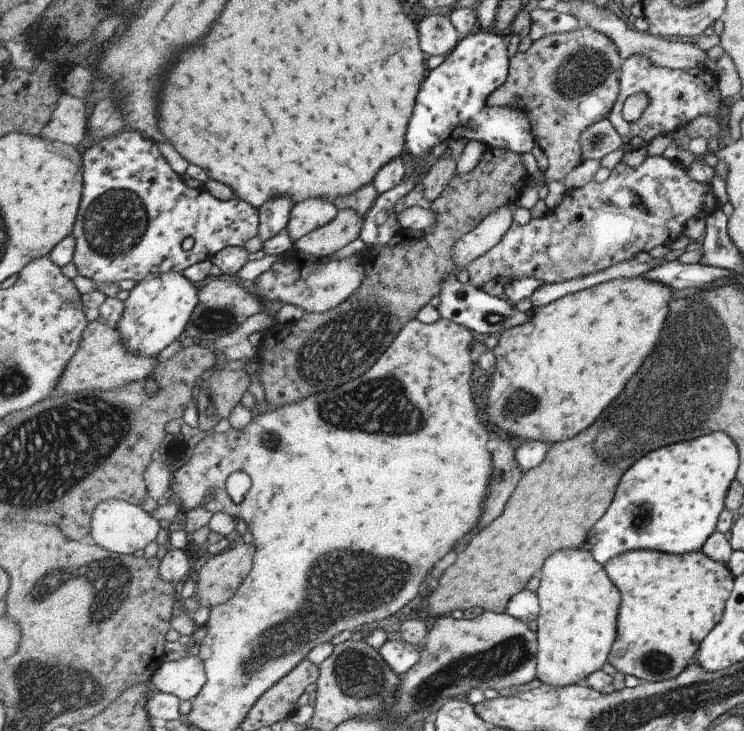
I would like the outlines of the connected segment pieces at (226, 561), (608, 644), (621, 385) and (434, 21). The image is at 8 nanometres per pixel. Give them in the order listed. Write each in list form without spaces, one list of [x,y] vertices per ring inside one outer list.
[[[240,537],[237,542],[233,541],[224,553],[212,555],[205,559],[198,573],[194,593],[199,598],[199,606],[208,606],[213,609],[216,605],[228,602],[233,596],[236,596],[237,590],[252,572],[256,554],[255,540],[250,544],[245,544]]]
[[[580,547],[560,551],[539,573],[538,674],[544,685],[579,685],[593,672],[603,670],[618,638],[617,620],[621,608],[620,589],[591,552]]]
[[[640,275],[635,278],[610,280],[580,292],[567,294],[537,309],[534,318],[532,317],[529,321],[503,332],[499,344],[491,350],[495,356],[496,368],[491,378],[487,381],[490,384],[490,390],[486,401],[487,404],[483,408],[485,420],[490,420],[499,427],[501,433],[507,434],[515,440],[518,439],[516,437],[518,436],[528,441],[537,440],[551,444],[574,438],[587,430],[587,428],[593,427],[593,424],[596,424],[606,411],[610,411],[615,400],[621,396],[621,392],[631,382],[631,378],[641,370],[641,366],[647,362],[647,358],[657,348],[661,328],[663,328],[663,324],[667,320],[667,312],[670,312],[669,300],[675,298],[676,294],[677,290],[672,290],[668,285]]]
[[[449,14],[427,15],[419,23],[419,32],[421,32],[421,49],[429,56],[451,53],[462,39],[453,26]]]

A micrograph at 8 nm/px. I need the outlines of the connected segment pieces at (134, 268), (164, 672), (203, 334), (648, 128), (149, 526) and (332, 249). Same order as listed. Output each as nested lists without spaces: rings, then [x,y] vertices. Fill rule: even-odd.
[[[121,130],[117,134],[112,135],[108,139],[95,142],[93,146],[89,146],[83,154],[84,172],[83,172],[83,200],[80,205],[80,216],[74,229],[74,238],[78,241],[76,245],[76,256],[74,264],[77,272],[83,277],[87,277],[97,284],[117,284],[123,280],[130,279],[137,283],[144,280],[147,276],[158,273],[169,273],[170,271],[179,271],[184,273],[195,264],[213,259],[219,252],[228,247],[244,247],[251,238],[260,235],[260,210],[254,208],[251,204],[240,199],[232,199],[229,201],[218,200],[208,192],[206,188],[189,188],[180,174],[175,172],[170,163],[163,156],[163,153],[155,142],[147,140],[145,136],[141,136],[139,132],[129,132],[129,130]]]
[[[193,652],[172,662],[166,661],[152,677],[151,686],[157,691],[176,695],[181,701],[193,701],[205,687],[204,661]]]
[[[215,277],[200,286],[200,304],[192,317],[192,323],[188,325],[185,335],[192,336],[194,342],[205,343],[212,339],[227,336],[235,332],[245,320],[263,310],[263,299],[251,285],[239,281],[235,277]]]
[[[631,56],[621,71],[620,98],[608,117],[623,138],[626,151],[633,151],[651,144],[657,136],[671,135],[678,129],[684,129],[687,122],[691,123],[700,115],[719,118],[721,124],[727,124],[725,100],[719,100],[715,90],[707,86],[707,74],[710,70],[704,65],[695,66],[688,70],[669,70],[657,68],[644,56]],[[636,92],[646,92],[649,96],[649,106],[636,122],[625,122],[623,118],[623,104],[625,100]]]
[[[107,500],[94,511],[89,541],[108,551],[135,554],[137,550],[147,548],[159,536],[160,530],[159,520],[141,506],[123,500]]]
[[[341,210],[330,224],[307,234],[294,243],[294,248],[318,258],[335,254],[361,237],[365,214],[362,210]]]

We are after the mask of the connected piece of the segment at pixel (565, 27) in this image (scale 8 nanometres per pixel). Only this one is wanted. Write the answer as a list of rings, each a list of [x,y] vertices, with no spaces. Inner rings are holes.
[[[535,9],[530,12],[531,26],[528,34],[531,41],[539,40],[549,34],[573,32],[581,28],[580,19],[571,14],[563,14],[555,10]]]

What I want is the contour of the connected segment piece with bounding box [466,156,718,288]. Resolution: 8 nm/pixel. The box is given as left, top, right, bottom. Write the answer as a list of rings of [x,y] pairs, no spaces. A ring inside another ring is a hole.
[[[651,156],[647,157],[638,167],[632,168],[631,166],[627,166],[627,164],[619,163],[611,172],[611,176],[604,182],[589,182],[583,187],[574,190],[568,190],[566,193],[565,199],[563,203],[559,206],[559,208],[555,208],[555,210],[548,210],[546,215],[542,218],[531,219],[527,224],[521,226],[521,224],[517,224],[514,222],[513,227],[509,228],[509,231],[503,239],[495,248],[489,250],[487,255],[484,255],[481,259],[475,260],[467,269],[468,275],[470,276],[470,284],[478,288],[483,288],[489,280],[493,280],[493,278],[497,278],[498,276],[501,278],[505,278],[506,281],[509,280],[518,280],[526,277],[532,277],[536,280],[542,281],[543,283],[558,283],[563,282],[564,280],[569,280],[571,278],[579,278],[580,276],[585,276],[585,274],[591,274],[592,272],[597,272],[600,269],[608,267],[614,263],[621,262],[623,260],[629,261],[632,260],[633,256],[638,252],[649,252],[649,250],[653,250],[657,245],[665,245],[667,248],[682,234],[684,223],[687,219],[691,219],[695,217],[695,214],[699,212],[699,208],[701,206],[711,206],[713,209],[718,208],[717,205],[713,205],[713,194],[711,194],[711,186],[707,186],[704,183],[697,183],[690,179],[686,170],[680,164],[675,164],[673,161],[669,161],[662,156]],[[622,188],[629,189],[633,191],[635,194],[635,201],[632,206],[628,210],[623,210],[619,208],[619,206],[615,206],[615,204],[607,204],[605,205],[605,201],[611,198],[614,194],[617,194],[619,190]]]

